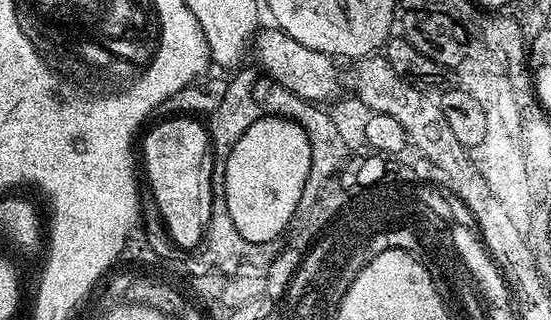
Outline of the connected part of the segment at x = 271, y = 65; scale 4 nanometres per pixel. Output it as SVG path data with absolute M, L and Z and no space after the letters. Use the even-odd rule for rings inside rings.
M278 26L264 27L256 35L253 41L253 56L260 69L269 78L281 82L285 90L291 96L296 96L302 100L309 100L312 104L322 105L325 101L334 101L340 95L339 92L339 68L332 57L317 50L309 50L297 42L287 32L280 30Z

